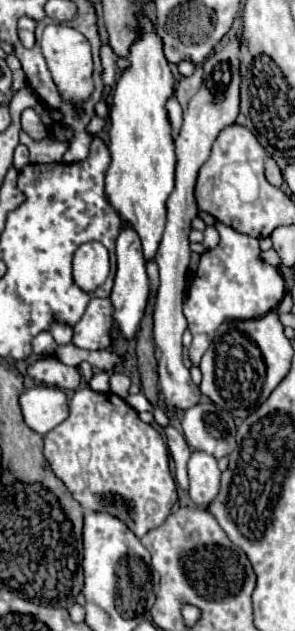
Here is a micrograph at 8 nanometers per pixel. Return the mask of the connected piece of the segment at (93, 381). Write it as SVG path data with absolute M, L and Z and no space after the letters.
M96 372L92 378L90 378L90 382L88 382L88 386L94 390L94 392L110 392L110 386L108 386L108 374L106 372Z

